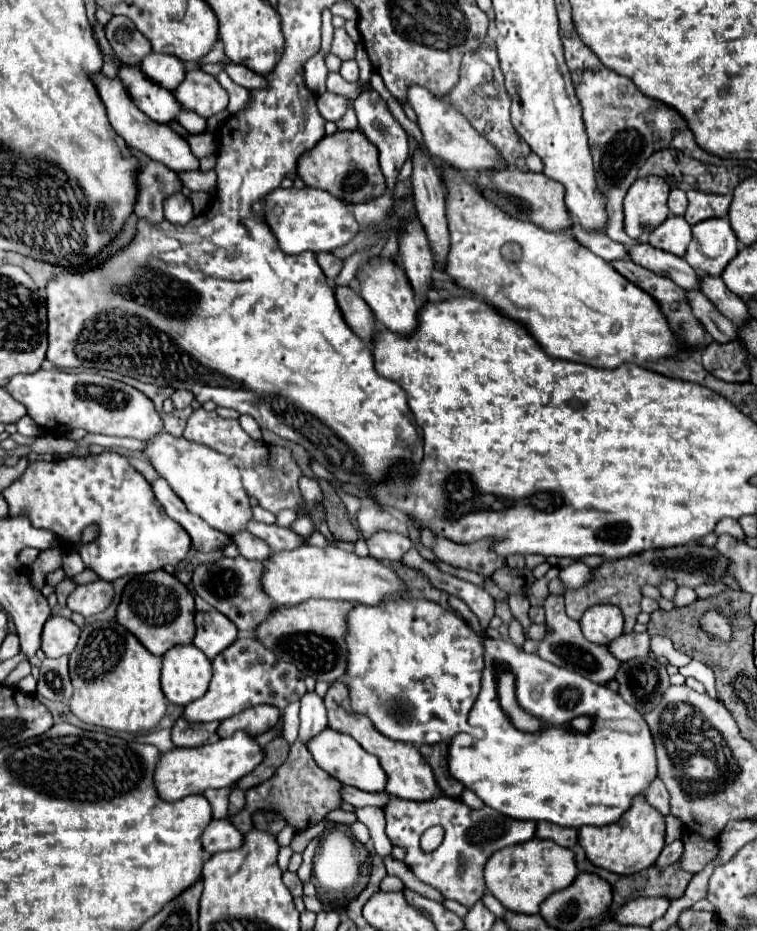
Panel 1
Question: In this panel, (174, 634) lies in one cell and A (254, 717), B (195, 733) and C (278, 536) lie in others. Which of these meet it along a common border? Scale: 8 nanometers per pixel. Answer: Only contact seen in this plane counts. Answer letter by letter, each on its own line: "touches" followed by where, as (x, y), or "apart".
A: apart
B: apart
C: apart

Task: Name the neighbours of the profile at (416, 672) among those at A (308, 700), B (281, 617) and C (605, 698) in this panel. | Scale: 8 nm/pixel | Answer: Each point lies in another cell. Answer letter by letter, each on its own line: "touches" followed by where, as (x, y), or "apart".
A: apart
B: touches (345, 639)
C: touches (480, 677)

